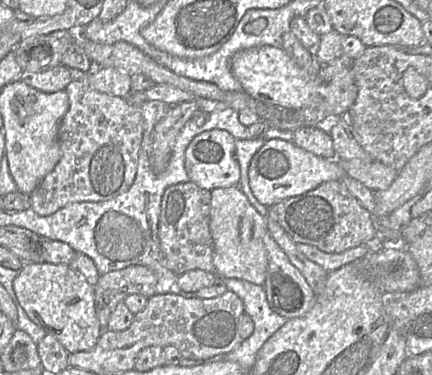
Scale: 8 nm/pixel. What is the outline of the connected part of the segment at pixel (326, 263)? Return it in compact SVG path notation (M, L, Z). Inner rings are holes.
M307 244L296 245L299 252L312 262L321 266L327 272L337 270L346 264L352 263L362 258L370 251L370 244L362 244L342 253L325 253Z

